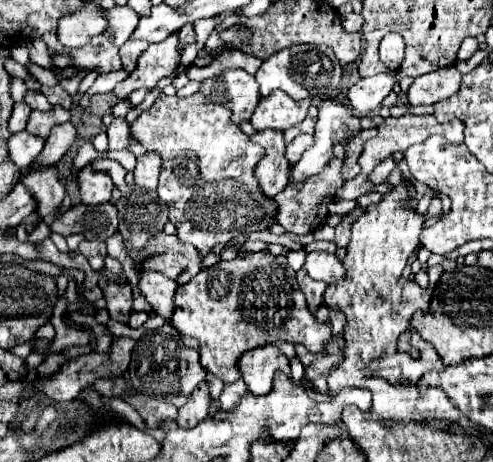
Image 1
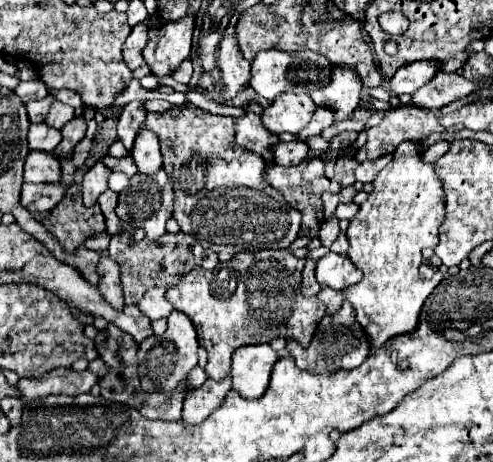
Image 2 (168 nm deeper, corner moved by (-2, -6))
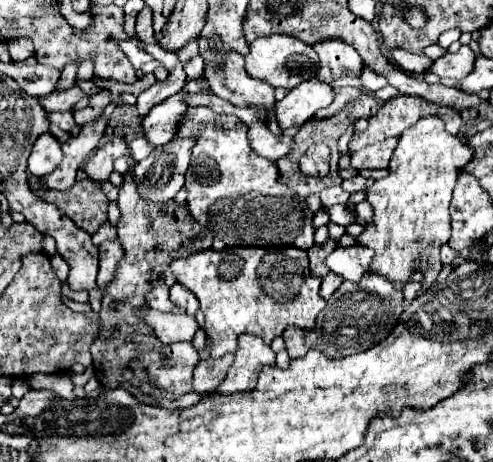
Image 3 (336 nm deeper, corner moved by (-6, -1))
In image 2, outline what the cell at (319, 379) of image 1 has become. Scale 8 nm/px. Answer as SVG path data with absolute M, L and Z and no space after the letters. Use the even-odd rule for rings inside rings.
M348 302L342 304L340 312L336 312L334 316L326 316L320 324L320 328L316 330L312 342L308 348L300 348L296 342L288 342L288 352L292 354L292 358L296 360L296 364L302 368L302 370L308 370L308 372L336 372L336 370L342 370L346 368L346 364L350 364L350 368L356 368L358 364L362 364L366 358L368 358L368 342L362 334L362 330L358 328L358 322L352 320L354 316L354 310Z

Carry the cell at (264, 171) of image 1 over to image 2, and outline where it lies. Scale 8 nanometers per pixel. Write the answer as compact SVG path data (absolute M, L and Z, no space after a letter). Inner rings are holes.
M252 102L252 104L244 106L244 108L246 108L246 118L238 120L236 142L244 150L262 154L262 158L266 160L264 170L270 170L274 166L274 162L272 162L272 146L276 146L280 142L280 138L274 136L274 134L268 134L268 130L264 130L264 126L260 122L262 108L258 104Z

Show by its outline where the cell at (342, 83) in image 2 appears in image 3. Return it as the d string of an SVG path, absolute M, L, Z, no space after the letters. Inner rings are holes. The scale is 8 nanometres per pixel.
M340 37L318 41L314 45L314 51L318 53L318 59L320 59L318 79L322 83L332 83L338 77L358 77L364 67L356 49L340 41Z

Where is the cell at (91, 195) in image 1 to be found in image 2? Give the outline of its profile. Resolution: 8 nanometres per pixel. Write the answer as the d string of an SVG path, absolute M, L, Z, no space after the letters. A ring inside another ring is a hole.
M96 162L96 164L84 174L84 180L82 180L84 206L94 206L94 204L98 202L98 196L108 190L108 182L106 182L108 176L110 176L110 170L108 170L102 162Z

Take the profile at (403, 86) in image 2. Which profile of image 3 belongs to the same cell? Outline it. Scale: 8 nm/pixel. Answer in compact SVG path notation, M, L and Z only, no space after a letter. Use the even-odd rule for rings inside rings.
M462 45L456 53L446 53L444 57L436 59L432 65L432 73L438 77L450 77L450 79L462 79L472 71L472 65L476 61L476 53L470 49L470 45Z

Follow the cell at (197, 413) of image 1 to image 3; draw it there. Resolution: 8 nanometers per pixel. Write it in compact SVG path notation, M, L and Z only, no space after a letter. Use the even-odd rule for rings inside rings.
M226 353L220 359L198 361L196 371L194 371L194 389L196 391L212 391L212 389L216 389L224 381L226 371L230 369L232 361L234 361L232 353Z

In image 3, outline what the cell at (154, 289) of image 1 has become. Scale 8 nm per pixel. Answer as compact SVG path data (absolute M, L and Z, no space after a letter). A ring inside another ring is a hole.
M156 287L146 295L146 301L152 309L158 311L172 311L174 303L168 299L168 287Z

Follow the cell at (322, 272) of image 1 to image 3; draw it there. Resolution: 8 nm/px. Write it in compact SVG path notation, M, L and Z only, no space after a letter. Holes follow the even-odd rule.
M354 245L354 247L338 247L326 257L326 265L330 271L342 275L348 281L360 281L360 277L370 267L374 253L368 247Z

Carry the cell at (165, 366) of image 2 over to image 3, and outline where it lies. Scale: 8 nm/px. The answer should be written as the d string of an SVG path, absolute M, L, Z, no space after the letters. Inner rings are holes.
M174 283L170 287L170 301L178 307L184 307L188 315L194 315L198 311L198 301L196 301L196 295L184 287L180 287L178 283Z

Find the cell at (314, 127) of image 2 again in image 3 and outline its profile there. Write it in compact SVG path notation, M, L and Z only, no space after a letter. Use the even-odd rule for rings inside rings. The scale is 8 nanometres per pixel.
M335 87L333 91L335 93L333 102L328 107L317 111L316 118L321 119L334 115L361 95L361 91L354 87Z

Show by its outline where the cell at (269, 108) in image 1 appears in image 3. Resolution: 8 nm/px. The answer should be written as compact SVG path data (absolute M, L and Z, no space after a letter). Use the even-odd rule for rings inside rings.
M318 79L300 83L282 101L276 103L276 119L280 129L286 131L304 125L318 109L328 107L332 99L334 99L332 87L320 83Z

